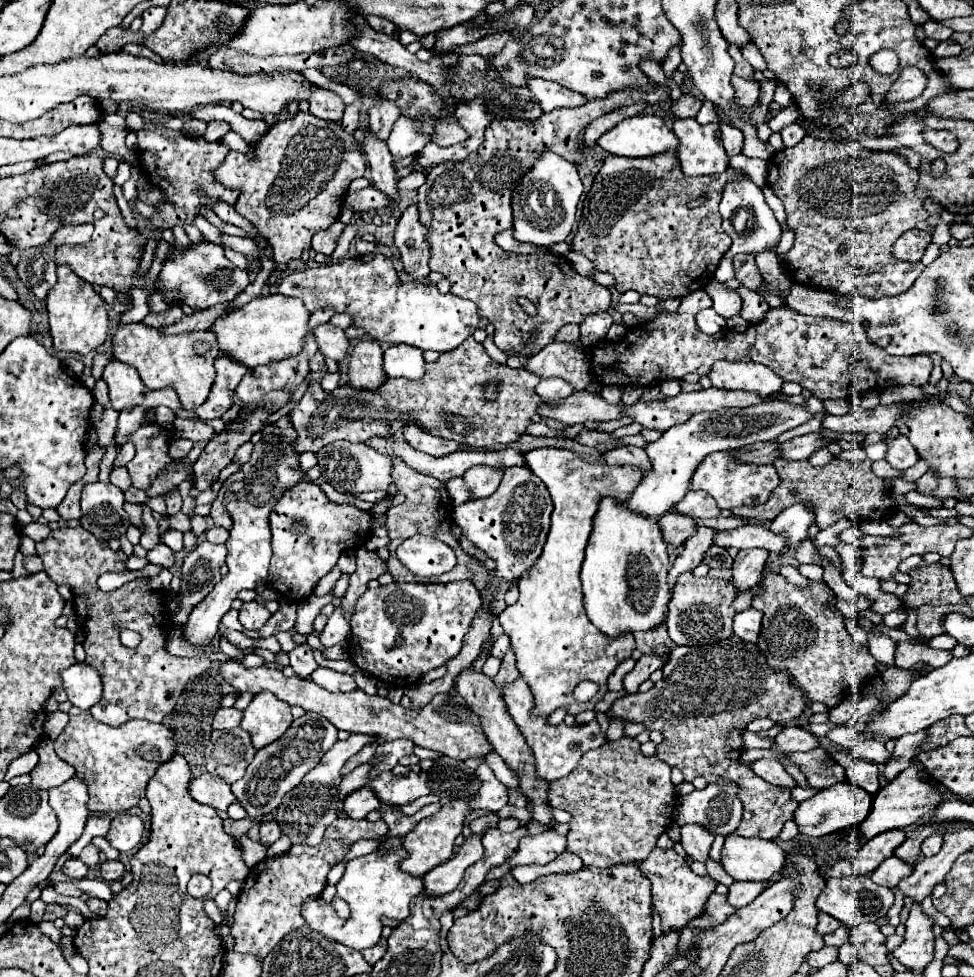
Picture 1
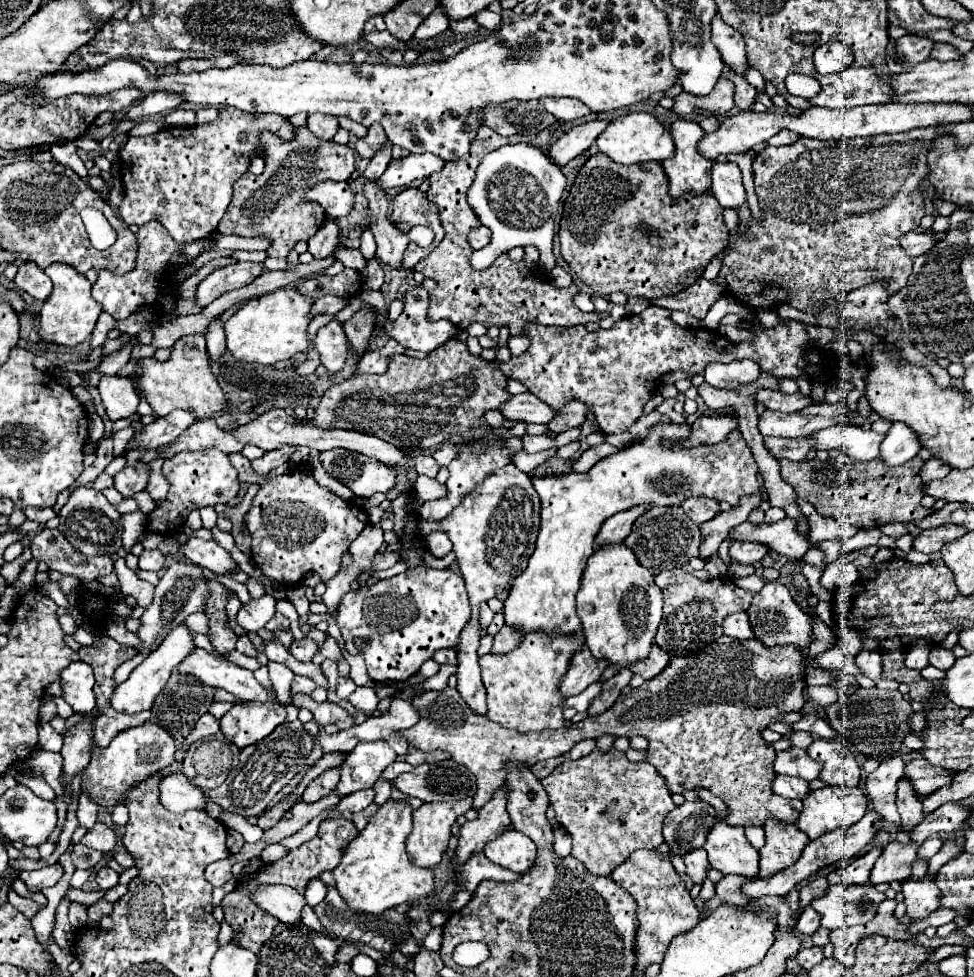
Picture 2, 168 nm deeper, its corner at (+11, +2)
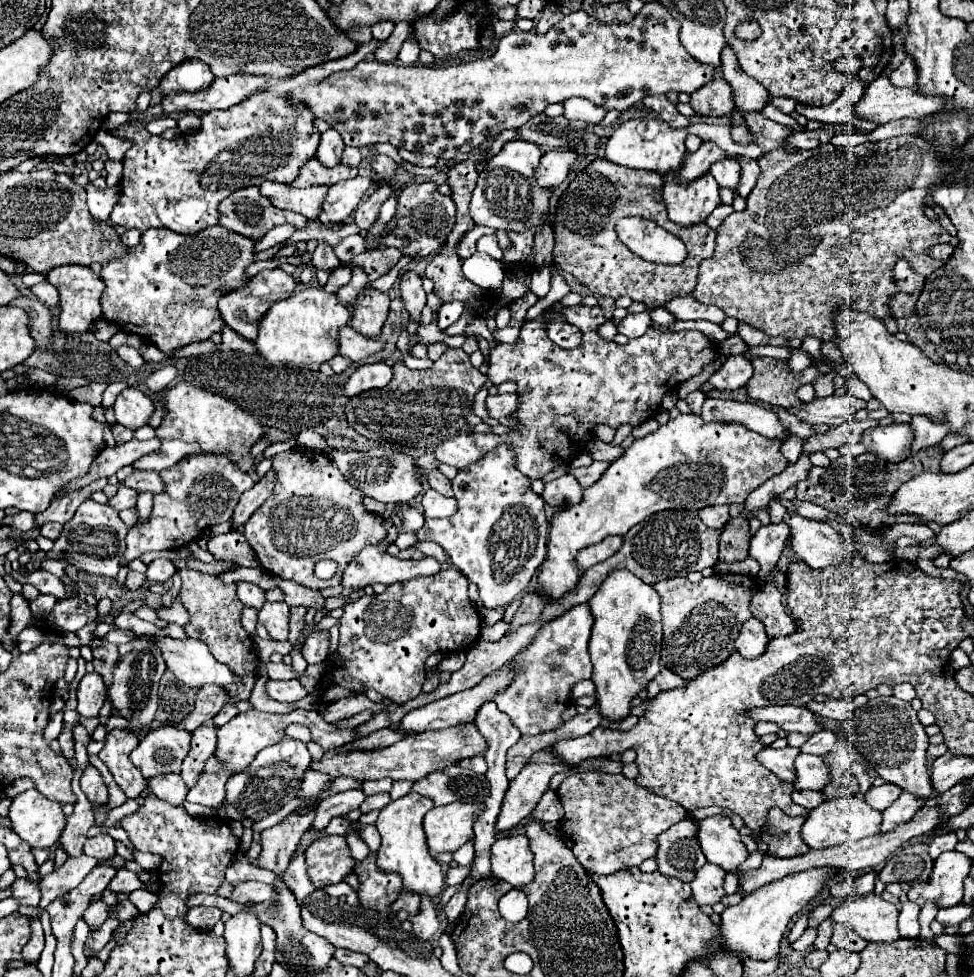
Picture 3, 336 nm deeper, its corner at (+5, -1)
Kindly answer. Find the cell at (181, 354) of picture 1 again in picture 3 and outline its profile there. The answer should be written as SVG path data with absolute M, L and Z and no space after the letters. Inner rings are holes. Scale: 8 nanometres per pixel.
M182 382L168 390L166 394L166 408L168 414L162 422L162 426L156 430L156 438L178 438L184 442L196 442L202 448L202 454L216 454L226 456L230 462L234 462L242 472L250 472L256 464L250 450L252 446L264 436L262 424L244 412L234 402L210 394L202 388L196 388L188 382Z

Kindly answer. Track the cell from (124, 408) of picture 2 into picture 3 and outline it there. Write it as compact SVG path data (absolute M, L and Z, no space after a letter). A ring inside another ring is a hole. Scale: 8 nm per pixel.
M126 388L114 404L116 422L130 430L138 430L140 426L146 426L150 416L154 414L152 400L138 388Z

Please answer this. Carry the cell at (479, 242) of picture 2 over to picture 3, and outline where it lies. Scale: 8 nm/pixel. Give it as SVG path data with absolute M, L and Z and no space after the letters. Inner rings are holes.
M474 226L472 230L468 230L468 232L460 238L460 242L458 242L458 246L456 246L458 256L460 256L460 258L470 258L470 256L476 252L476 240L478 240L480 236L492 234L492 232L494 232L494 230L482 228L482 226Z

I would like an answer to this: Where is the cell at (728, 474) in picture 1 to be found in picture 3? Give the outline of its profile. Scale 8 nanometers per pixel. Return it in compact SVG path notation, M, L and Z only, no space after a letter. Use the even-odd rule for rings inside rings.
M680 414L656 432L634 440L624 456L610 464L602 480L584 490L580 504L554 514L548 556L538 574L538 592L546 600L562 598L582 574L574 566L578 550L598 544L606 536L624 536L650 514L668 508L702 510L714 504L744 504L752 490L788 466L780 444L780 440L760 436L742 424L704 422L700 414Z

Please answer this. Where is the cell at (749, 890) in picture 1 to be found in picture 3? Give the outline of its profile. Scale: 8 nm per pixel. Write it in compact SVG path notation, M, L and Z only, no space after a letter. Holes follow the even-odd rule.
M902 792L898 796L898 800L894 802L894 806L890 806L890 810L882 812L882 830L880 832L890 832L894 830L898 824L904 824L904 822L910 822L914 818L914 814L926 804L926 798L918 798L914 794L908 794L908 792Z

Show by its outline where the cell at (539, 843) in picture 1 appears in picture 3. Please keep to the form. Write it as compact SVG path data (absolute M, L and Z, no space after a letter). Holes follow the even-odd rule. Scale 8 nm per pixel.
M522 834L500 838L492 844L492 874L514 888L520 888L534 878L534 868L532 868L532 858L528 848L528 838Z

